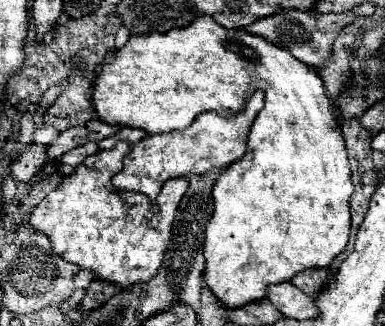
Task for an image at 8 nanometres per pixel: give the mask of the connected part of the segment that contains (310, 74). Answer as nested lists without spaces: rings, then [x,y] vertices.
[[[204,16],[166,34],[148,32],[130,36],[130,40],[114,52],[114,58],[102,64],[102,70],[92,82],[90,96],[102,122],[140,128],[148,134],[164,134],[184,130],[202,112],[212,110],[222,116],[232,116],[242,110],[256,88],[266,92],[266,104],[250,130],[244,158],[230,164],[212,190],[214,216],[206,228],[204,242],[206,286],[230,308],[264,300],[270,284],[288,282],[302,270],[328,268],[346,248],[350,236],[348,200],[354,192],[354,184],[350,180],[344,138],[336,118],[332,118],[332,106],[320,76],[314,68],[266,38],[244,30],[228,30]]]

